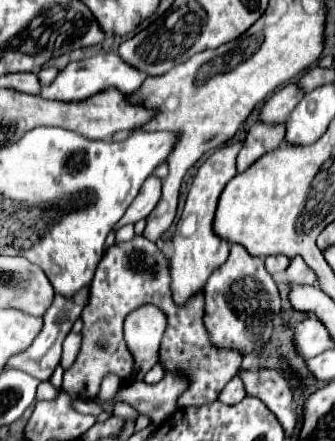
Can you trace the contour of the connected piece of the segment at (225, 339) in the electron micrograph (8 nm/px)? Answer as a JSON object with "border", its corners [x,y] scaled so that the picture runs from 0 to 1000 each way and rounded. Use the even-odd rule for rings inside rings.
{"border":[[[696,553],[678,594],[648,608],[618,635],[612,653],[612,744],[624,753],[624,776],[660,789],[707,794],[713,803],[743,803],[767,785],[803,776],[815,757],[815,717],[839,707],[833,658],[809,621],[791,612],[779,585],[755,585],[725,558]]]}

